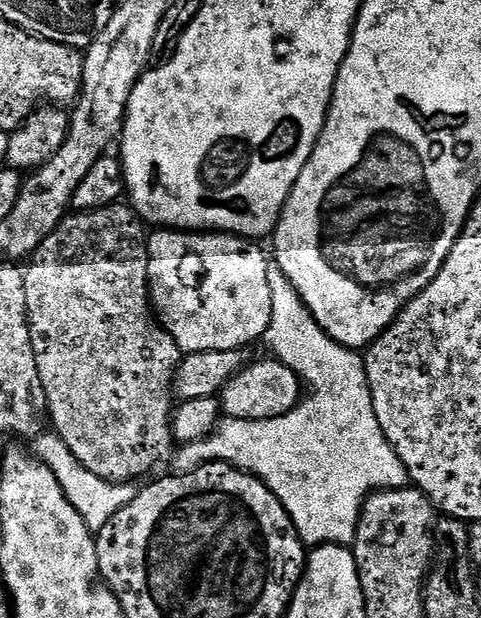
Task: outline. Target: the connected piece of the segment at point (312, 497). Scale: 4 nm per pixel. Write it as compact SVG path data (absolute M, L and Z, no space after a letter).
M274 263L269 264L269 291L273 307L265 342L275 352L272 354L299 376L306 392L308 389L311 394L308 397L306 394L293 411L277 419L224 420L211 436L184 444L178 450L173 465L179 471L190 471L209 461L224 461L227 465L236 465L238 469L261 478L273 491L273 495L281 499L304 546L351 547L355 543L363 502L376 491L404 488L409 481L407 468L393 451L389 439L385 439L381 423L377 423L377 415L373 411L373 395L369 391L369 383L363 370L363 357L356 350L346 349L341 343L334 341L322 329L317 319L313 319L309 307L303 302L293 283L289 283L285 271L281 271L281 267Z

